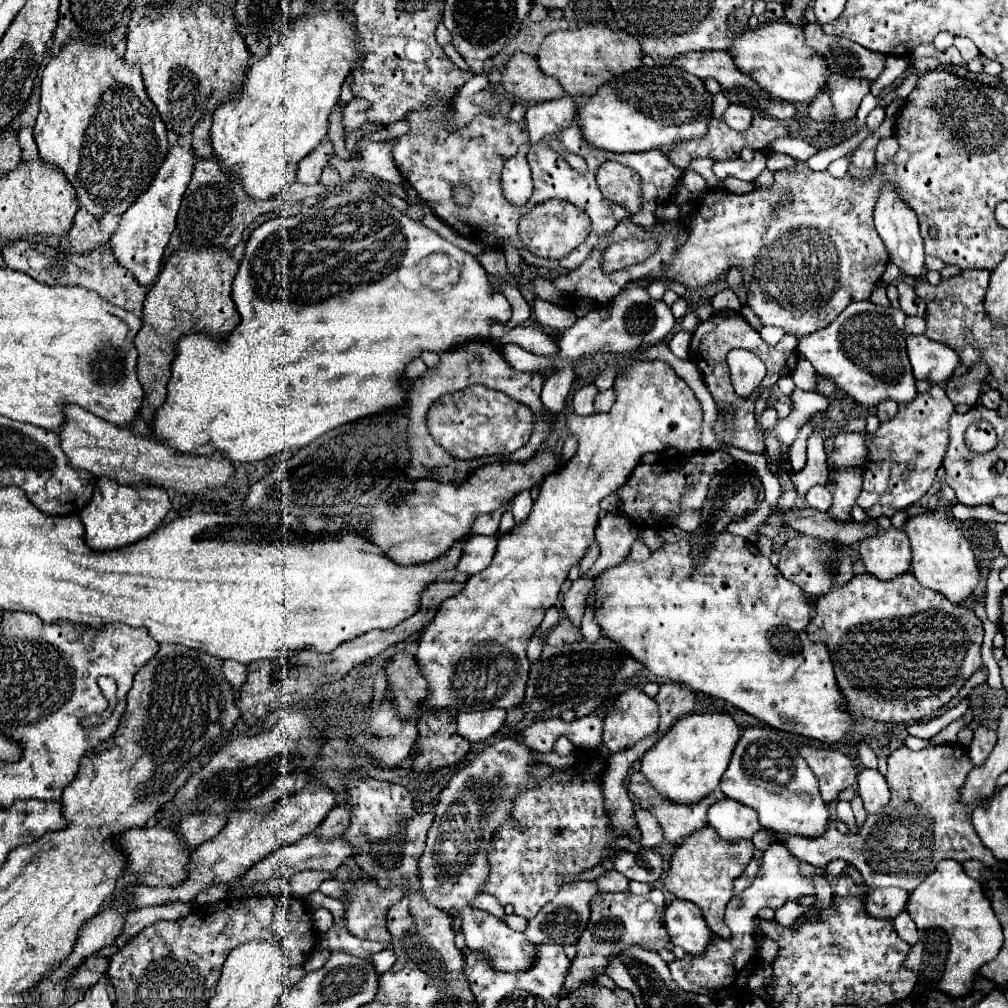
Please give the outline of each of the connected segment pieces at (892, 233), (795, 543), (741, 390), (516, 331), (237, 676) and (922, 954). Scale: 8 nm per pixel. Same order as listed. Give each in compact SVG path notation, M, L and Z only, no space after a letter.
M892 188L882 190L876 210L874 210L874 224L876 224L876 230L882 238L882 242L886 244L890 262L894 262L900 268L904 278L922 280L922 276L924 276L924 240L918 230L918 218L908 206L904 206L904 202L900 202L900 198L896 196L896 190L892 190Z
M794 536L780 550L778 570L782 572L782 576L786 580L798 584L806 592L806 596L820 598L832 588L832 582L838 574L838 566L842 564L844 554L850 554L852 562L860 560L860 556L844 544L836 544L836 542L830 542L830 540L820 540L820 538L814 538L814 536Z
M730 350L726 361L736 396L750 398L754 390L760 388L760 382L766 374L764 362L748 350Z
M494 324L490 330L490 336L496 338L500 344L518 344L524 350L538 354L538 356L556 356L558 354L558 344L550 332L544 332L542 328L536 326L516 326L512 330L504 330L504 324Z
M226 660L222 670L224 670L224 676L228 678L228 682L232 682L234 690L238 690L244 684L246 674L248 674L248 666L244 666L240 662L234 662L234 660Z
M944 860L910 894L906 912L918 926L918 942L910 948L904 966L916 972L918 982L928 990L938 990L952 998L970 996L976 972L994 960L1002 948L1002 926L982 886L962 870L962 864Z

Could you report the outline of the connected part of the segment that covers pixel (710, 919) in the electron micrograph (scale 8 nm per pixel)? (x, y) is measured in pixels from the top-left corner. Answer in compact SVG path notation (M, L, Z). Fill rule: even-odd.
M706 826L704 830L698 830L696 834L688 836L682 846L678 846L670 860L670 870L666 872L664 886L668 892L672 892L680 900L694 902L702 908L706 924L714 930L720 938L732 938L732 932L724 924L724 908L726 902L734 896L734 880L746 870L748 862L754 856L754 844L750 840L740 842L724 842L716 834L712 826Z

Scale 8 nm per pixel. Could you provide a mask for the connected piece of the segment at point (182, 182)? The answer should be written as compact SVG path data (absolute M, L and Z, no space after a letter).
M188 144L170 148L166 162L160 166L160 170L158 170L152 186L148 188L148 192L144 192L136 200L136 204L132 204L122 214L118 228L110 236L108 244L110 244L110 250L116 258L116 262L120 266L128 268L142 286L152 284L156 280L156 276L160 274L164 248L170 240L170 234L174 232L176 214L178 214L180 202L182 202L182 196L184 196L184 192L190 184L194 162L196 162L196 156L194 156L194 152Z

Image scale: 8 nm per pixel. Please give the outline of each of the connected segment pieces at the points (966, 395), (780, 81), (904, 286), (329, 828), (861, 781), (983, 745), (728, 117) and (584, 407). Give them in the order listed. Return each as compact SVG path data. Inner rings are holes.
M976 364L974 368L970 368L966 374L962 376L952 376L946 384L946 396L954 402L954 404L970 404L974 406L982 394L982 386L988 378L990 370L986 364Z
M780 20L756 30L748 28L734 40L730 52L734 54L736 66L776 98L788 102L810 102L820 90L826 88L828 62L804 42L802 26Z
M898 282L898 294L900 294L900 308L904 310L906 316L924 316L926 314L926 304L922 298L916 296L914 288L908 282Z
M348 802L338 804L336 808L332 808L332 810L330 810L330 814L326 816L326 820L318 826L316 834L318 834L318 836L322 836L324 840L332 840L334 836L340 836L340 834L348 828L350 816L352 816L350 804L348 804Z
M864 768L858 776L858 794L864 802L868 814L880 814L880 810L890 802L890 790L884 776L878 770Z
M980 726L976 730L976 734L974 734L972 744L968 746L968 756L970 756L972 764L974 766L982 766L986 762L986 758L990 756L994 744L996 744L996 732L992 732L986 726Z
M732 104L726 112L724 112L724 122L734 128L734 130L748 130L752 124L752 112L742 106L742 104Z
M590 382L590 384L584 384L576 394L574 394L574 410L576 414L580 416L590 416L594 414L594 400L596 400L596 394L598 394L598 388Z

